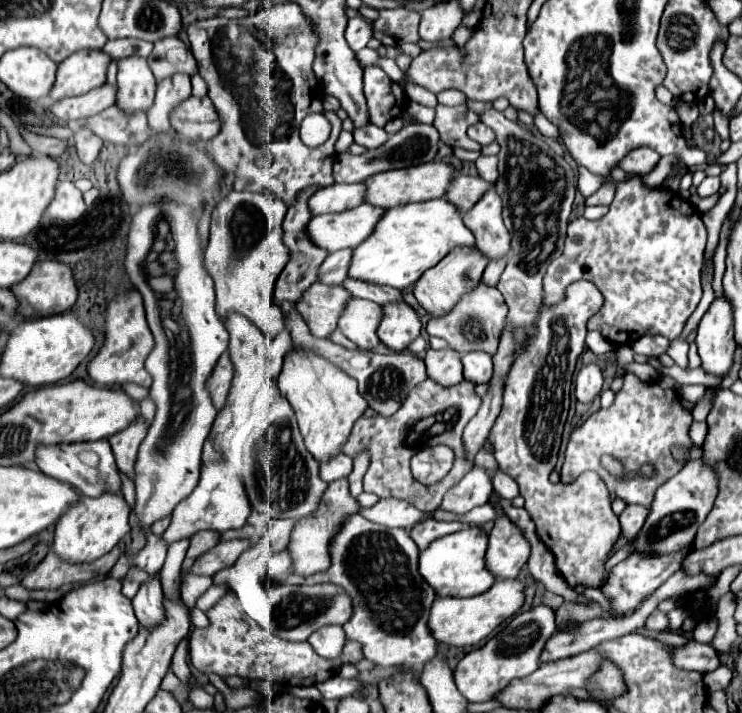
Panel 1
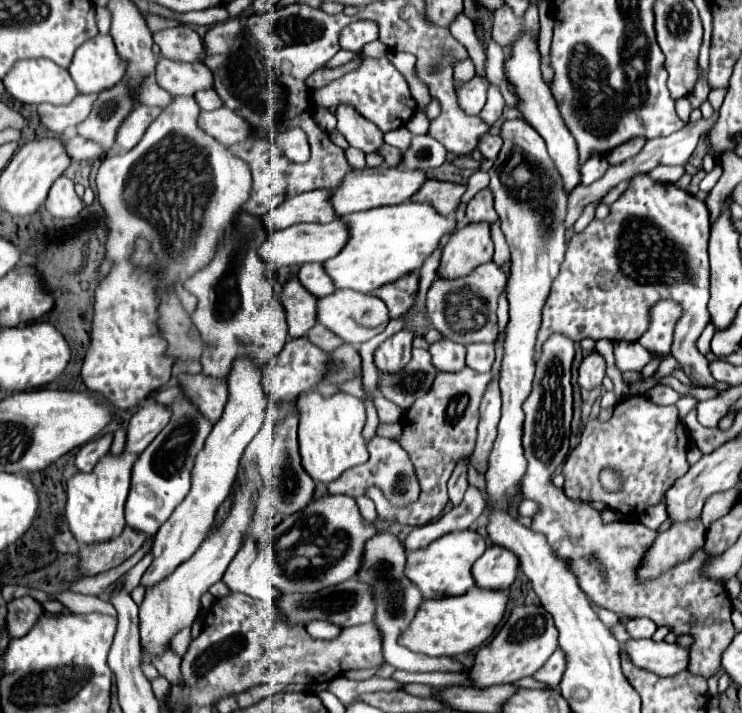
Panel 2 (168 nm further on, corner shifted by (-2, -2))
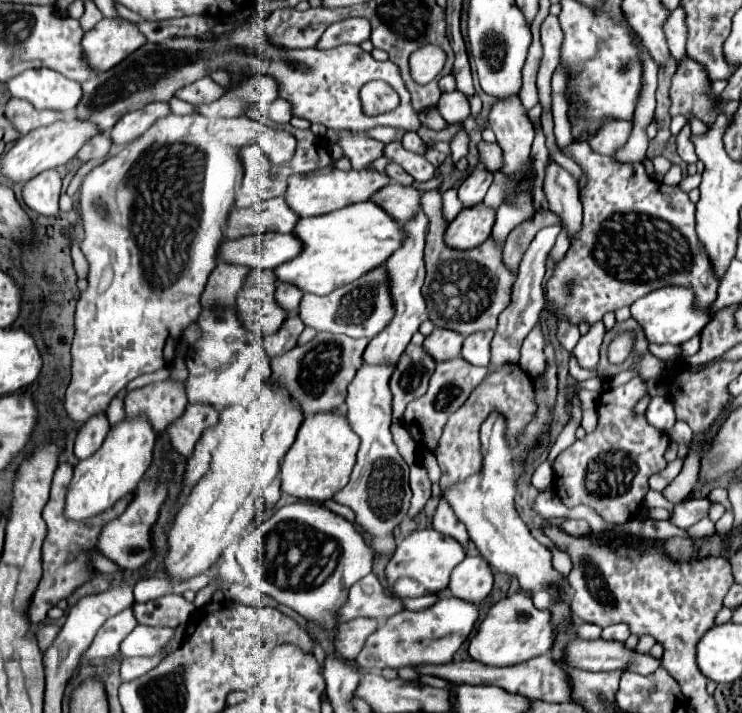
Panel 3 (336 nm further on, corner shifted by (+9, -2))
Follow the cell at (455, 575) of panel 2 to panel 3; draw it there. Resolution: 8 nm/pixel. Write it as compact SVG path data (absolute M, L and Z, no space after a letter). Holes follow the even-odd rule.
M422 529L410 533L394 551L392 559L386 567L386 583L388 589L404 599L404 597L420 597L428 593L442 593L448 587L452 569L466 557L464 547L452 537L444 537L434 529Z

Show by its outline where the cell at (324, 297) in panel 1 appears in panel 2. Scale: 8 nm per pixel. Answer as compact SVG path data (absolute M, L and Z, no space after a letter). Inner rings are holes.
M291 279L281 293L281 303L287 313L287 325L289 325L289 337L305 337L311 327L317 325L315 311L319 297L311 295L297 279Z

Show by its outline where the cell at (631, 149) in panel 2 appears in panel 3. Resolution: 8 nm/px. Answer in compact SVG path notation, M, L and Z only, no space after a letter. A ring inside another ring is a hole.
M608 119L608 123L588 139L588 143L600 155L614 155L628 141L630 129L632 123L626 119Z

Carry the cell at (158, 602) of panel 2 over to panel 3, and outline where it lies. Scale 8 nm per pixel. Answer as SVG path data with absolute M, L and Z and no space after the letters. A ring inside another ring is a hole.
M266 383L246 415L240 421L228 423L218 449L212 451L208 475L196 483L170 529L170 553L166 557L170 579L190 579L192 575L206 573L224 549L246 533L256 515L254 501L280 473L282 457L294 443L302 419L304 413L296 411L296 403L280 387Z

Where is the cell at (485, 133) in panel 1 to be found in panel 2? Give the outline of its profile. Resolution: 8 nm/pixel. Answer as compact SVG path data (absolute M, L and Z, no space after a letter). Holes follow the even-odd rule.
M485 133L483 139L479 139L479 151L483 153L485 159L495 159L501 149L501 137Z

